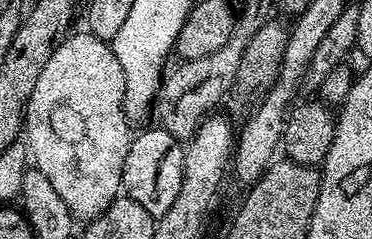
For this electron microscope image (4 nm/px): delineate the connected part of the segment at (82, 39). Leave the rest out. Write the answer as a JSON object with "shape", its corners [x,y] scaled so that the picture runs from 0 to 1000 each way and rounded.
{"shape":[[[234,126],[175,146],[161,188],[134,226],[134,259],[91,343],[75,456],[65,464],[62,565],[81,640],[83,682],[124,728],[145,799],[194,883],[207,925],[234,929],[274,900],[328,803],[328,695],[355,607],[358,556],[344,552],[349,506],[333,464],[333,331],[328,276],[301,218],[298,180],[266,167]]]}

